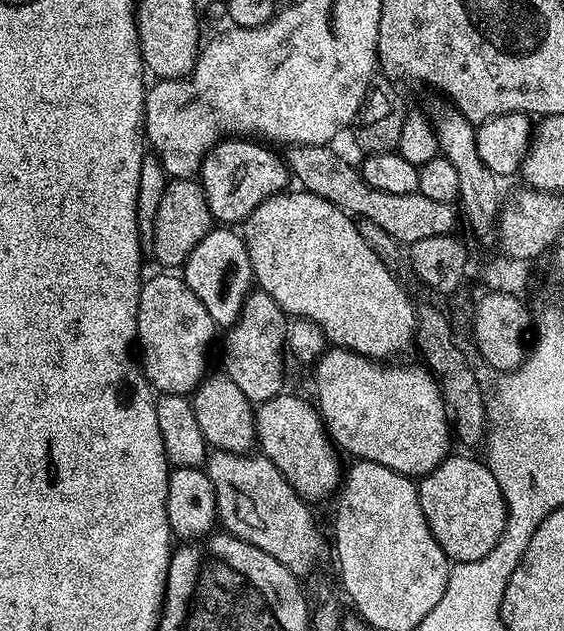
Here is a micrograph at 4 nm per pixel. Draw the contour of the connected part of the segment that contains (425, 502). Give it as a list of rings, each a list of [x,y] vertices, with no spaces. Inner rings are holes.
[[[447,455],[417,482],[420,511],[451,562],[484,559],[506,530],[506,500],[485,460]]]

